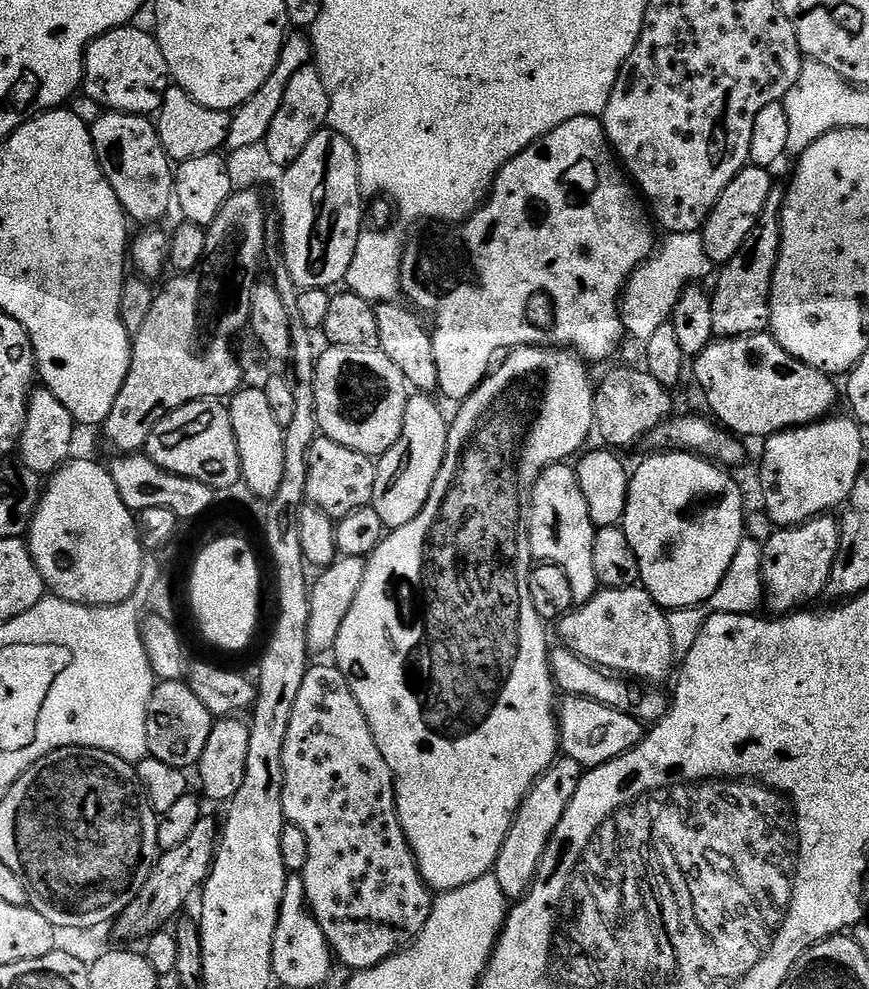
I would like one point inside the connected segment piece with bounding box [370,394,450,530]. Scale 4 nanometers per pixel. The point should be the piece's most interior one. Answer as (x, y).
(405, 475)

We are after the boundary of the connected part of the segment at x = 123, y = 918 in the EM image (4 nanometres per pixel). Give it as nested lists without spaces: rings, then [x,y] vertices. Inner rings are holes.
[[[208,814],[201,815],[198,826],[194,826],[186,842],[161,851],[146,886],[142,886],[134,902],[126,906],[123,914],[116,917],[110,931],[120,940],[140,942],[153,932],[161,931],[165,926],[171,925],[168,923],[183,910],[184,903],[203,889],[204,881],[208,879],[208,872],[212,869],[212,861],[216,859],[217,843],[218,820]]]

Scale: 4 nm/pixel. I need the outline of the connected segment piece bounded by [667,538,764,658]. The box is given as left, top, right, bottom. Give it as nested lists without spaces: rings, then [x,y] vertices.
[[[744,539],[738,546],[738,554],[734,554],[734,562],[730,570],[726,570],[726,578],[714,590],[714,594],[708,599],[707,604],[700,604],[696,608],[678,608],[667,613],[670,638],[676,651],[677,657],[684,657],[698,642],[698,634],[708,617],[714,612],[725,612],[726,614],[738,614],[747,616],[757,611],[756,607],[764,604],[764,579],[762,578],[762,554],[763,544],[756,540]]]

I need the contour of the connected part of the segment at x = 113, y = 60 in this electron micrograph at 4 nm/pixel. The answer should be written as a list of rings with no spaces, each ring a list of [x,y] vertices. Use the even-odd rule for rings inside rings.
[[[125,26],[110,30],[88,47],[84,53],[84,82],[82,85],[83,95],[94,98],[101,109],[109,112],[124,112],[127,115],[138,115],[151,117],[159,113],[165,94],[170,87],[170,77],[166,58],[162,58],[160,43],[157,42],[155,35],[151,31],[143,32],[137,26]]]

